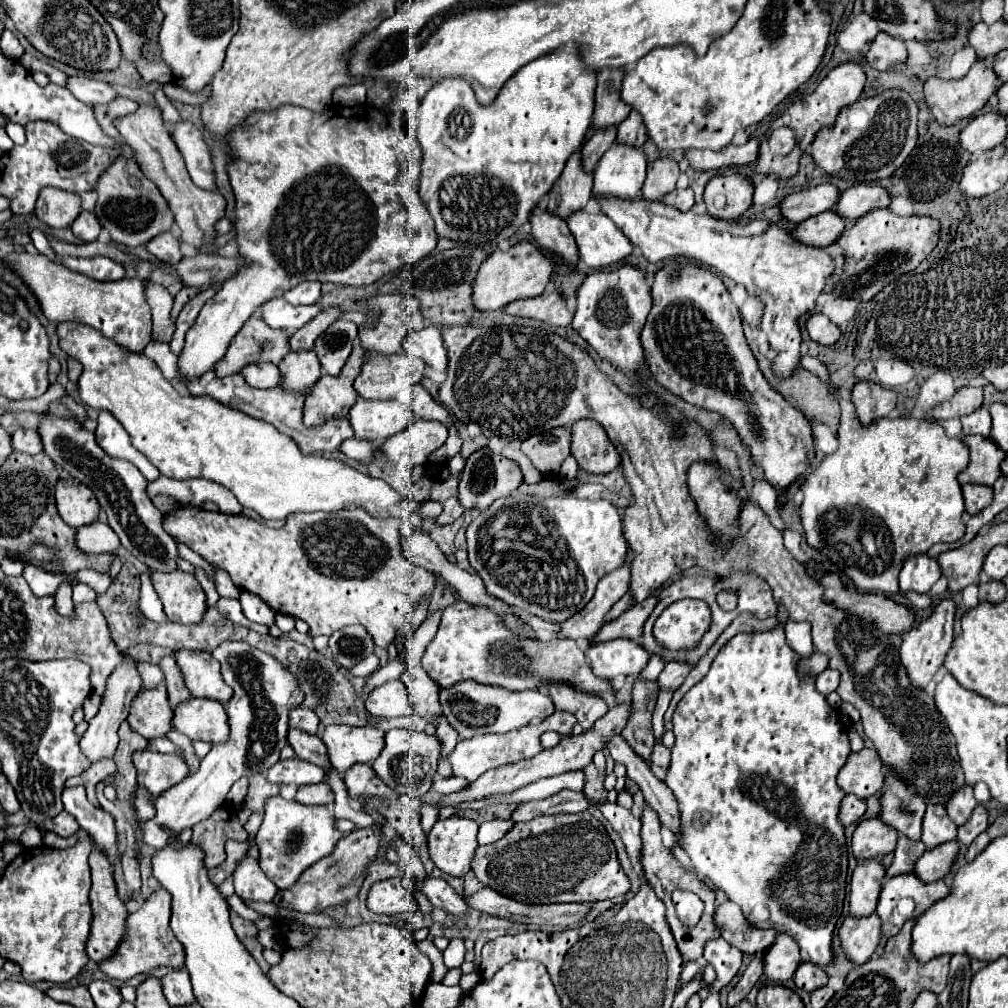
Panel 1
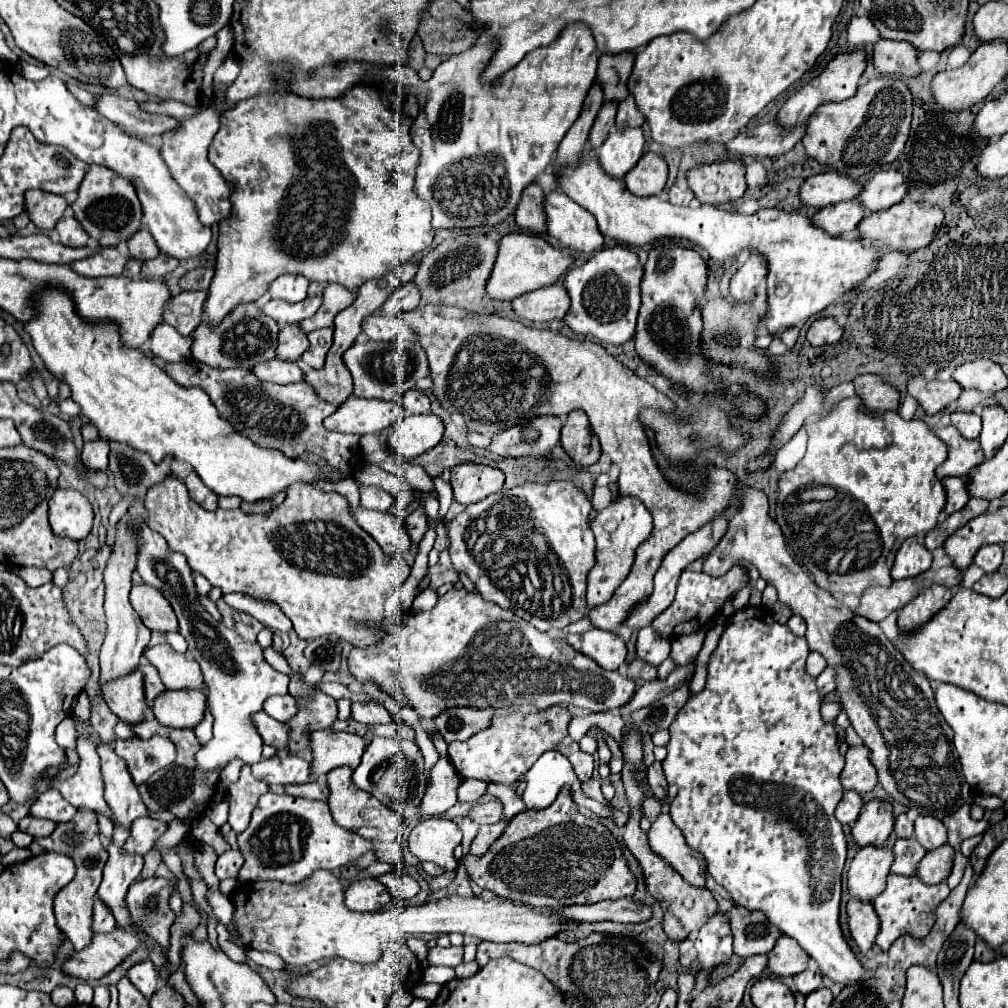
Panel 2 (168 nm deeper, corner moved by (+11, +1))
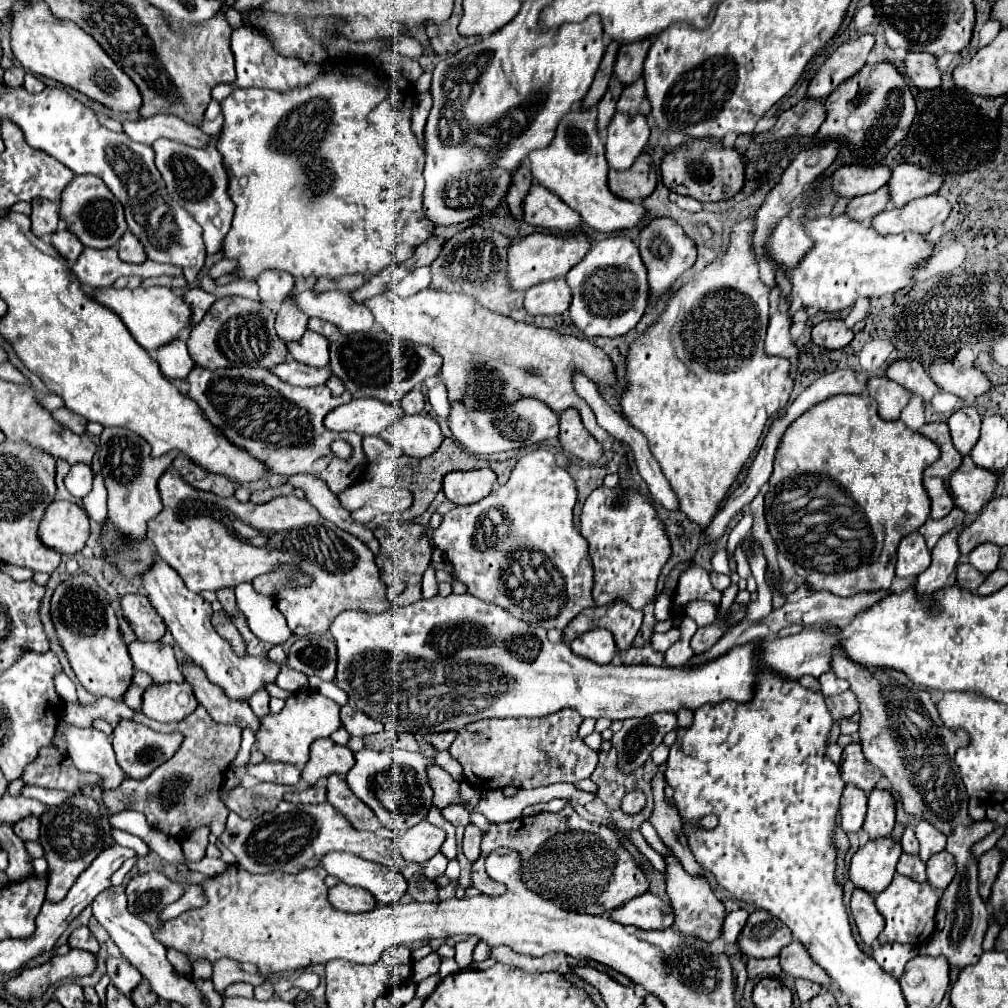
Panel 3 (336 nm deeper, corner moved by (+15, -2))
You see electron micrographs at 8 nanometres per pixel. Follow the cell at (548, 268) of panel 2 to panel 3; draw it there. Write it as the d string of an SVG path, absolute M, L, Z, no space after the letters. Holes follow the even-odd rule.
M532 233L524 239L512 241L508 249L508 281L512 289L526 291L542 281L566 277L566 273L582 261L582 257L590 249L590 239L586 233L578 233L574 237L556 237L548 233Z

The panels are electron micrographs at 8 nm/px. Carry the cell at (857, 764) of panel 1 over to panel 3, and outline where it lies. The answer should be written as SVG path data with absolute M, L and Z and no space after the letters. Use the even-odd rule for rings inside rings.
M850 743L848 747L844 747L840 775L842 775L844 783L856 785L856 787L864 789L866 793L870 793L874 789L874 785L878 783L878 779L882 777L882 773L866 761L860 743Z

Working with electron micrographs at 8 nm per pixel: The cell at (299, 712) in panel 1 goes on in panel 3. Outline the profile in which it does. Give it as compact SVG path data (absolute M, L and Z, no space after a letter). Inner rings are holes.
M258 689L256 695L248 697L248 705L250 705L250 709L252 709L258 717L268 715L268 701L270 701L270 695L268 695L264 689Z

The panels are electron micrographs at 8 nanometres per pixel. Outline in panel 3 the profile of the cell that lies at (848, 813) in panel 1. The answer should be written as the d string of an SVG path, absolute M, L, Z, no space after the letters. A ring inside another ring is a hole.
M846 785L840 799L840 825L844 833L858 833L866 817L868 795L852 785Z

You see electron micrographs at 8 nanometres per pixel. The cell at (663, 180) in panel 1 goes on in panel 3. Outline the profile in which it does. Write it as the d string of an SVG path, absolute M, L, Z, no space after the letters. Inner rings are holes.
M642 153L636 159L636 165L626 171L610 169L608 171L608 189L616 193L616 197L626 201L642 201L656 187L656 173L652 169L652 161L648 153Z

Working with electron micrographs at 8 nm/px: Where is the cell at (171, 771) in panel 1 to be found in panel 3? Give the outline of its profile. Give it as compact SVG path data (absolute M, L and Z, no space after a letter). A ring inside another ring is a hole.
M120 721L112 733L116 761L122 767L122 771L132 779L148 777L156 767L160 767L164 761L168 761L176 753L176 749L180 747L182 741L184 741L182 733L170 733L170 735L156 733L150 727L136 723L136 721Z

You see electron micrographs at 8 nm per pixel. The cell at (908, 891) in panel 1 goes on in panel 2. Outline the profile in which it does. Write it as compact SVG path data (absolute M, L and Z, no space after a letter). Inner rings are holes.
M890 874L888 882L886 882L886 890L876 896L874 910L880 918L880 932L876 936L876 944L886 952L890 948L890 944L902 934L914 934L914 938L922 938L928 934L928 930L932 928L932 910L934 906L938 906L938 902L942 902L946 896L950 894L950 888L946 882L928 886L924 882L920 882L920 878L916 876L896 876Z

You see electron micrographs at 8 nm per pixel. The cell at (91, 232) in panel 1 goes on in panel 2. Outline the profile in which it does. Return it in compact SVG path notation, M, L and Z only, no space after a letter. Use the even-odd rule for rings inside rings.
M64 216L58 224L56 224L56 232L60 236L60 242L64 246L86 246L88 242L88 234L84 234L82 226L76 222L76 218L72 216Z

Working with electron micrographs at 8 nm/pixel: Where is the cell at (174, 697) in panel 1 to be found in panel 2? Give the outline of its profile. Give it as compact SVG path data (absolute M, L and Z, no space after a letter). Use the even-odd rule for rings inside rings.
M146 662L140 664L140 672L144 674L144 690L146 690L146 700L148 700L148 704L150 704L150 702L154 702L156 696L162 694L166 688L164 688L164 684L162 684L162 680L160 680L158 670L156 670L152 664L146 664Z

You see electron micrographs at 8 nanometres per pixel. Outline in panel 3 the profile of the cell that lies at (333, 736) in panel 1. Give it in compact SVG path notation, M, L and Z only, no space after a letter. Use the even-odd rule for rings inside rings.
M316 739L310 745L310 759L302 771L302 779L308 785L314 785L318 779L328 775L346 775L354 765L354 753L336 745L332 739Z

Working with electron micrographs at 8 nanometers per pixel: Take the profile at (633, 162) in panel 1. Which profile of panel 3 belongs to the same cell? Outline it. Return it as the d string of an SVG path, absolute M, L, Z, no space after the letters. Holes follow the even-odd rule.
M614 113L608 125L606 159L612 169L628 169L634 159L642 153L650 137L650 127L644 115L628 117L628 113Z

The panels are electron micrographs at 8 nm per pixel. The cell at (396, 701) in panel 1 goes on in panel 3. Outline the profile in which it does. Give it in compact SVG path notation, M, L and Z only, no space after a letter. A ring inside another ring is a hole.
M344 705L342 707L342 725L344 729L352 735L352 737L364 737L364 735L372 735L372 733L380 733L384 727L374 721L374 719L368 719L360 709L356 709L354 705Z

